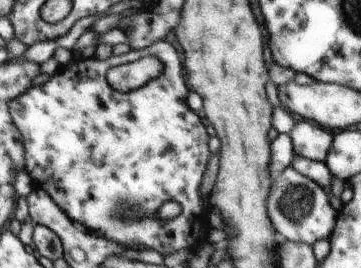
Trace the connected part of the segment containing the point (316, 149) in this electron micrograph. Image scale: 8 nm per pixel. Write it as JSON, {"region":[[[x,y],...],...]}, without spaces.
{"region":[[[297,119],[288,135],[296,156],[312,161],[324,162],[332,146],[333,131],[306,119]]]}

